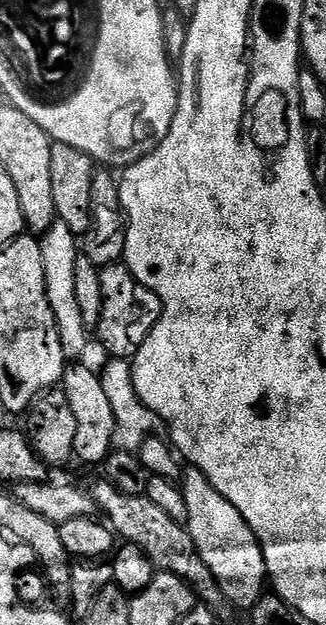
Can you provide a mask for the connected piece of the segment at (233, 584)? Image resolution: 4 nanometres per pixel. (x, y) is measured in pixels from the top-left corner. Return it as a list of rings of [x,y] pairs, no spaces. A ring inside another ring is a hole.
[[[189,465],[183,469],[180,485],[188,505],[187,530],[196,542],[200,556],[216,576],[222,595],[229,605],[253,609],[263,597],[268,582],[266,561],[255,534],[248,528],[240,512],[213,488],[211,481],[195,466]]]

